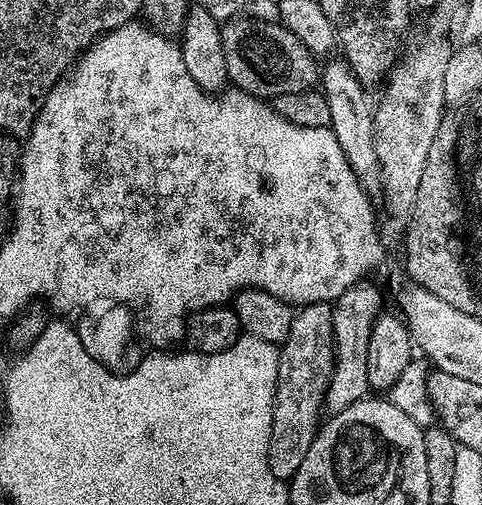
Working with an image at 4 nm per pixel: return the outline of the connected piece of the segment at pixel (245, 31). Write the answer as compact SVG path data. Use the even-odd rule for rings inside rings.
M252 18L227 20L221 29L221 41L227 58L228 83L252 96L272 98L308 92L318 83L318 57L280 22Z

